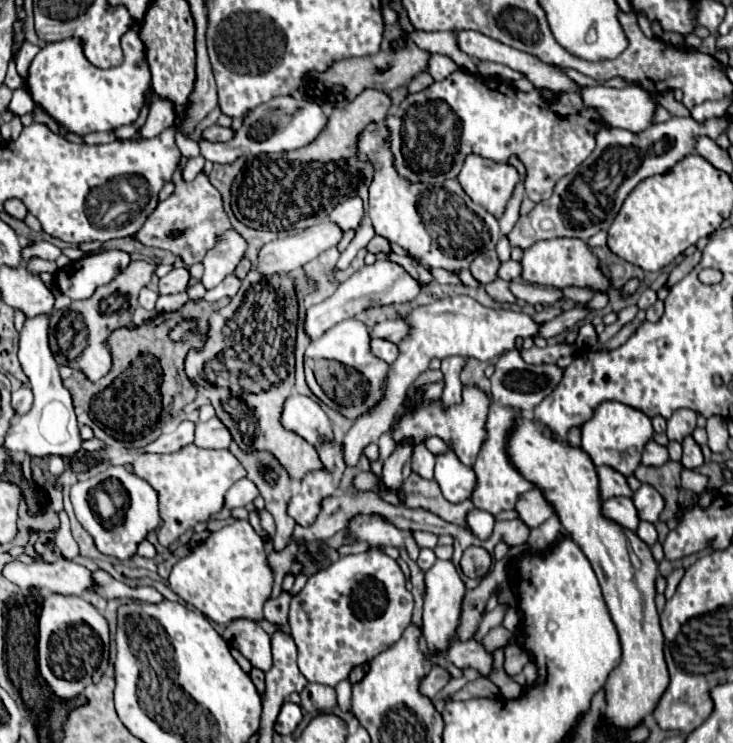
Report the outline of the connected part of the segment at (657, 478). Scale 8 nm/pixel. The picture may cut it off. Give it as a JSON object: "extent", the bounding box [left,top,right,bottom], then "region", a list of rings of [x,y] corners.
{"extent":[634,461,682,521],"region":[[[668,461],[662,467],[640,465],[634,471],[634,475],[638,477],[640,483],[652,485],[664,497],[666,505],[660,515],[662,521],[676,517],[676,511],[678,511],[676,497],[678,497],[678,489],[680,489],[680,473],[682,473],[682,463],[676,463],[676,461]]]}

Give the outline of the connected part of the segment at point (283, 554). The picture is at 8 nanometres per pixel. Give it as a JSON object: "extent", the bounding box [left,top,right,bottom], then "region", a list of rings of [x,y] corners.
{"extent":[268,543,298,597],"region":[[[290,543],[290,547],[284,547],[282,551],[272,551],[272,553],[270,553],[268,559],[270,559],[270,565],[272,565],[274,573],[276,573],[272,597],[276,597],[276,595],[282,591],[282,579],[284,579],[284,575],[290,571],[290,565],[294,563],[296,551],[298,551],[298,543]]]}

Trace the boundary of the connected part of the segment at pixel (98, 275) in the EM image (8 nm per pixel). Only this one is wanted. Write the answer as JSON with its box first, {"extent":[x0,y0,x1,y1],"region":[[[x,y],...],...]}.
{"extent":[56,251,130,299],"region":[[[124,251],[90,253],[74,267],[56,271],[58,289],[70,299],[88,299],[100,285],[106,285],[130,265],[130,257]]]}

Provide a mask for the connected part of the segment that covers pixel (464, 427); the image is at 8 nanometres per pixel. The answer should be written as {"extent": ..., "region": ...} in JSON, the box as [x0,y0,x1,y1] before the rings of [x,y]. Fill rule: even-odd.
{"extent":[390,385,492,466],"region":[[[426,385],[418,387],[412,395],[406,397],[404,403],[410,405],[410,411],[406,415],[402,415],[400,419],[392,421],[390,433],[392,433],[394,441],[402,443],[402,439],[410,439],[410,443],[414,443],[414,447],[416,447],[420,443],[424,443],[428,437],[440,437],[444,443],[448,443],[448,447],[454,447],[454,453],[458,455],[463,464],[473,466],[482,444],[486,441],[486,415],[488,415],[488,407],[492,403],[490,397],[474,385],[464,385],[462,403],[444,407],[442,399],[424,403],[424,391],[426,391]]]}

